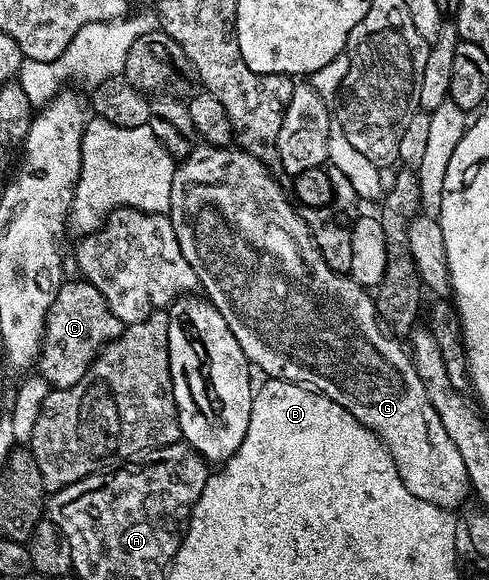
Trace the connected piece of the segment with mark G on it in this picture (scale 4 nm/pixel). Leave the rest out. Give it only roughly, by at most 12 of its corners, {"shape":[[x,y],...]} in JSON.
{"shape":[[240,147],[167,216],[250,366],[351,411],[403,487],[470,496],[370,290]]}

